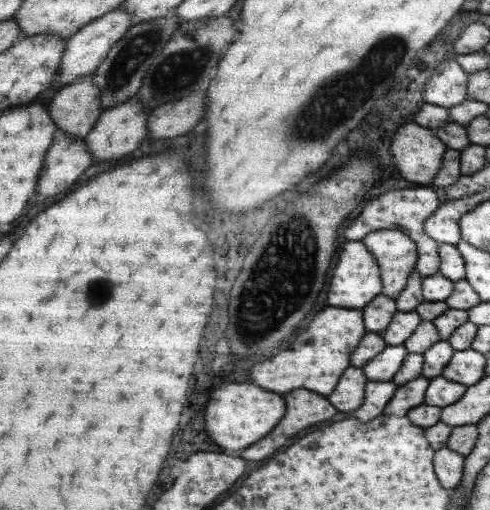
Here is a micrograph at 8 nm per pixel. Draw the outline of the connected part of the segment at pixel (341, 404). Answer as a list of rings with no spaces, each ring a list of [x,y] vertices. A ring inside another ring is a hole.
[[[362,369],[349,370],[345,378],[341,378],[341,386],[337,386],[337,394],[331,394],[327,398],[333,398],[333,406],[341,412],[357,410],[363,404],[363,390],[367,384],[367,378],[363,376]]]

